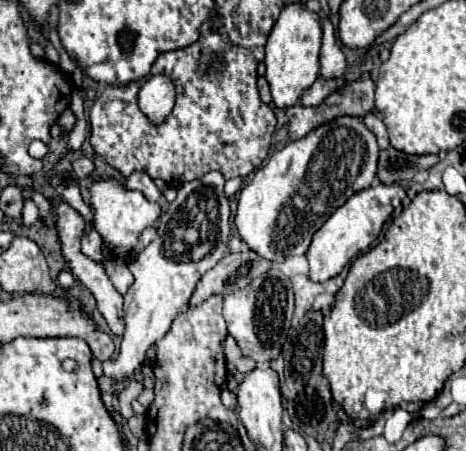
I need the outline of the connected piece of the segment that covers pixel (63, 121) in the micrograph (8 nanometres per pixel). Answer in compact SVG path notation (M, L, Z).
M64 109L56 123L58 123L66 133L70 133L70 131L72 131L72 127L74 127L74 123L76 123L76 117L74 117L74 113L72 113L70 109Z

